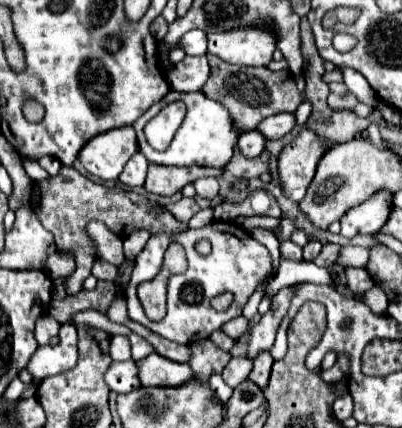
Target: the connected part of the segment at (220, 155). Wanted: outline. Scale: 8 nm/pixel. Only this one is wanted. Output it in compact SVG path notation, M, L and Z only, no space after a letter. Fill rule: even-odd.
M169 90L167 96L163 100L159 100L159 104L153 104L139 120L135 120L133 124L135 132L137 132L137 144L139 144L139 150L145 154L145 158L151 162L151 164L167 164L167 166L211 166L211 168L223 168L231 154L233 154L233 146L237 142L237 130L229 118L229 112L215 100L207 98L203 92L189 92L189 94L181 94L181 92L175 92L175 90ZM175 100L181 100L185 102L187 106L187 114L185 114L185 120L183 124L179 126L171 146L163 152L157 152L153 150L147 140L145 140L145 134L143 134L143 126L167 104L167 102L175 102Z

